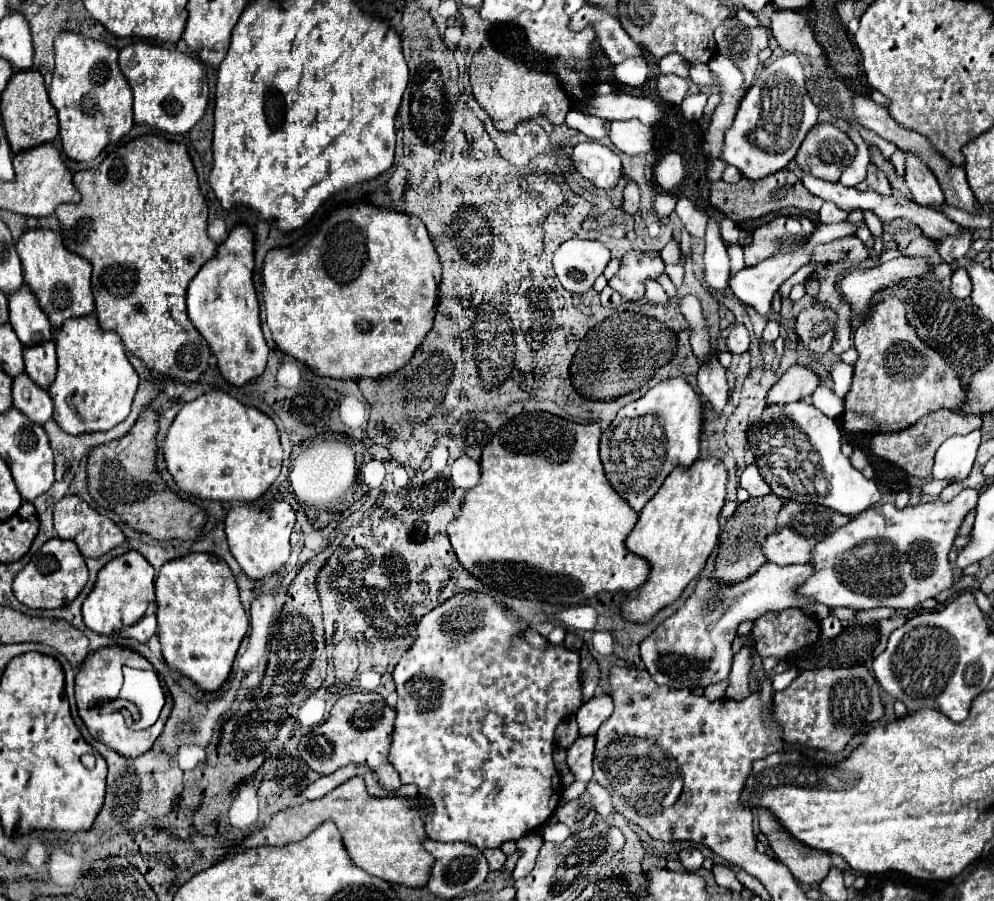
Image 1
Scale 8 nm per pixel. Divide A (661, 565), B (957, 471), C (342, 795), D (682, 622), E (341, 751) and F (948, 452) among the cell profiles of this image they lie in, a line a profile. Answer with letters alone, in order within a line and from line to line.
A
B F
C
D
E

